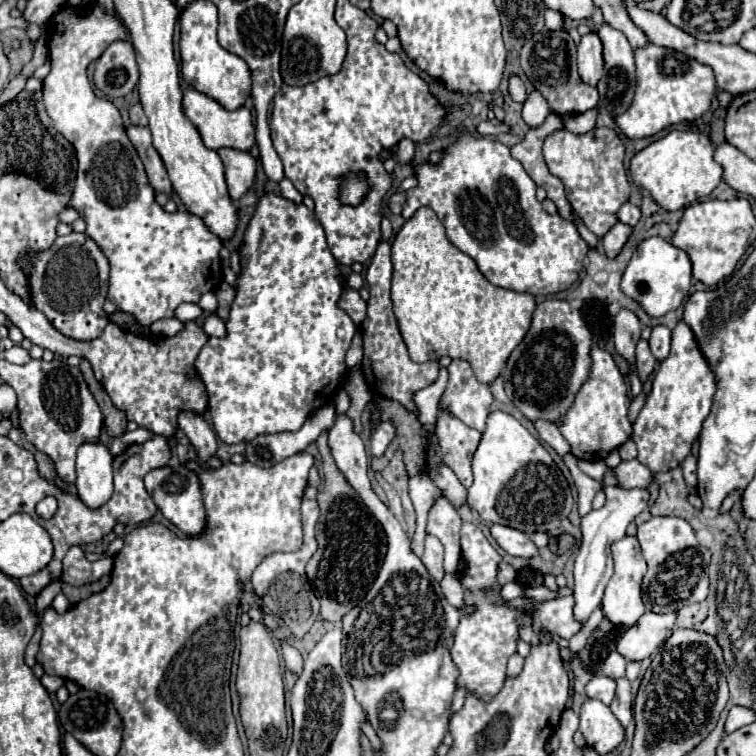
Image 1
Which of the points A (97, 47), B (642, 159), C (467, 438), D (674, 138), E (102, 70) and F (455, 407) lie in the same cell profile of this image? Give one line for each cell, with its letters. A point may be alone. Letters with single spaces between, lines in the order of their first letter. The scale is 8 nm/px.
A
B D
C
E
F

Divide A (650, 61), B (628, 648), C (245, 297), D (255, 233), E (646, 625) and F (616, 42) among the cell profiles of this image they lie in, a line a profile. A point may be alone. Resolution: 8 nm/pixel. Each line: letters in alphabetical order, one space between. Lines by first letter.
A
B E
C D
F

